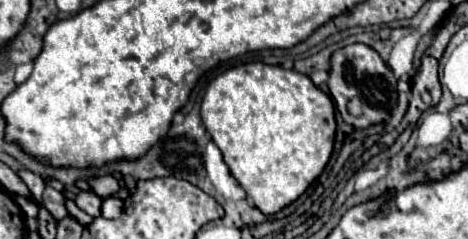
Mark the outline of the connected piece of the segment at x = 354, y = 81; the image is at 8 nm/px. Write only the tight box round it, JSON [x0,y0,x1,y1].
[328,44,396,128]

